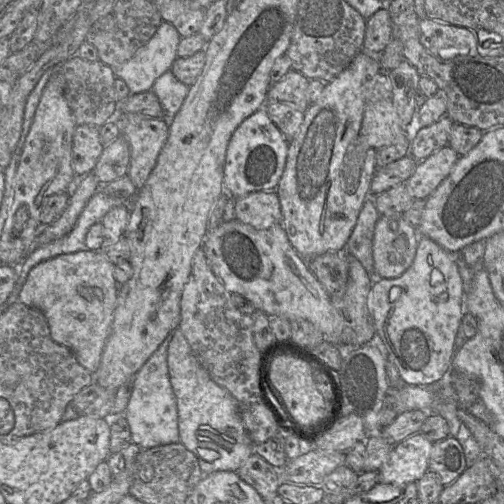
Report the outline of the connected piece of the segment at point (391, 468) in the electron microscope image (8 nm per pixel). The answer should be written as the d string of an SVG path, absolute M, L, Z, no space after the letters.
M422 433L409 436L394 445L378 470L379 483L405 486L418 482L428 471L433 443Z

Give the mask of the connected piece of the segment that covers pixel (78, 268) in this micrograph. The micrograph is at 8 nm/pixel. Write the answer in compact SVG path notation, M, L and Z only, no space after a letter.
M83 249L34 266L17 301L40 310L48 322L51 338L70 349L78 362L94 374L100 366L110 334L118 287L114 278L114 264L100 251Z

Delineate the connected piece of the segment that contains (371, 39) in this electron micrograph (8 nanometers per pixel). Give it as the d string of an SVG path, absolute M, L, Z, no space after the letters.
M386 7L377 10L366 20L362 51L371 57L380 57L393 35L392 20Z

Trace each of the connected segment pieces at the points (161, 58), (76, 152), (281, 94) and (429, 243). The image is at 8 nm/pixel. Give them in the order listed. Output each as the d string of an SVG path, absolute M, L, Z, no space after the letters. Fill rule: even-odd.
M162 21L152 38L129 61L111 67L116 78L126 83L131 94L151 91L155 81L171 69L178 57L181 39L172 24Z
M77 125L72 140L72 168L76 180L93 169L104 149L100 141L99 127L93 125Z
M290 69L277 83L270 86L267 101L289 104L301 112L310 105L308 101L309 79Z
M419 236L415 258L411 266L401 276L392 279L374 279L372 289L370 291L370 312L374 321L375 331L376 334L379 335L379 337L381 338L385 347L387 348L389 352L389 359L396 366L400 377L405 381L405 383L409 385L431 385L440 381L443 378L443 376L450 367L451 360L453 357L453 348L455 344L456 335L460 328L462 317L464 315L464 298L464 284L458 271L458 266L455 261L455 254L445 250L438 243L426 236ZM433 269L438 269L444 276L443 282L438 285L431 285L430 283L430 275Z

